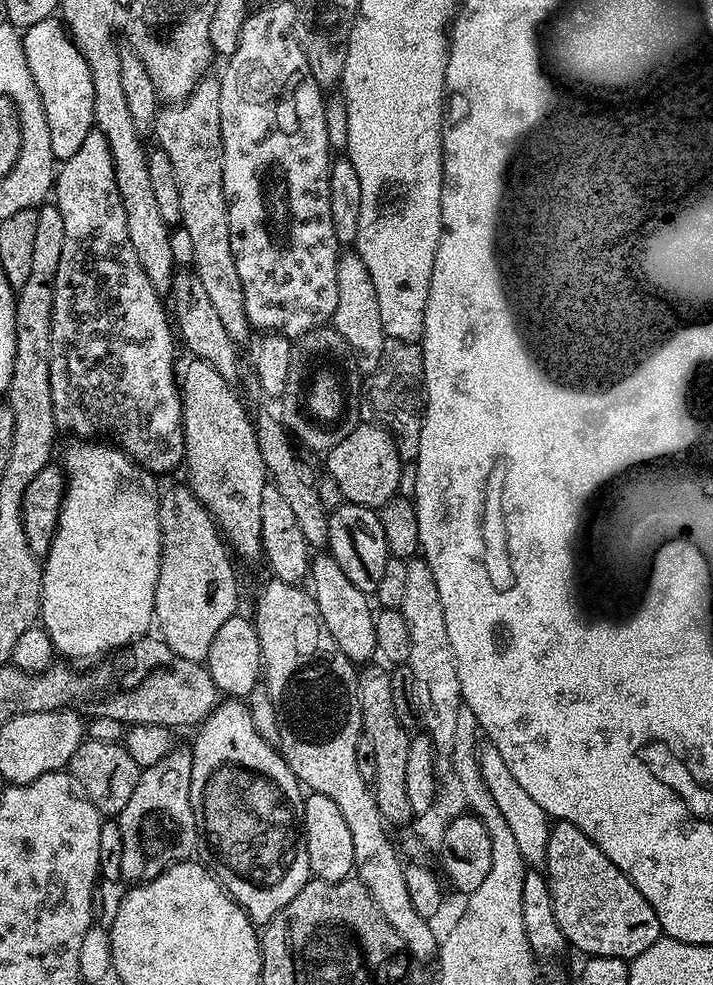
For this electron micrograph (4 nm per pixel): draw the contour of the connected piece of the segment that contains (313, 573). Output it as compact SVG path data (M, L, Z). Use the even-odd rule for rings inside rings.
M324 550L319 554L313 555L310 560L310 591L316 597L318 602L318 610L322 610L322 618L326 622L326 630L330 630L330 634L334 638L334 642L338 642L338 650L342 650L342 654L346 654L346 658L357 666L364 666L369 663L371 656L377 655L376 639L374 638L374 604L370 599L369 593L358 590L358 586L354 586L354 582L350 582L350 578L346 578L346 573L342 571L342 566L338 566L338 562L332 556L332 553Z

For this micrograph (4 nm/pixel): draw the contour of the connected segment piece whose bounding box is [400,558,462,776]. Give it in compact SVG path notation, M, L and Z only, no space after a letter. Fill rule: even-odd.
M412 558L406 563L406 591L400 612L406 618L406 630L410 630L410 658L406 666L414 674L414 686L418 690L420 723L436 747L437 773L444 776L451 771L457 715L462 701L458 666L454 662L450 634L446 634L446 614L442 614L442 598L438 598L438 582L434 582L434 574L423 558Z

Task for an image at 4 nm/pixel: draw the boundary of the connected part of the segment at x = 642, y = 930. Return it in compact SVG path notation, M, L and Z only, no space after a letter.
M557 820L550 827L550 838L546 842L546 879L550 898L554 898L554 915L558 918L558 926L562 926L564 939L571 947L573 944L578 951L584 952L585 957L609 956L630 962L660 940L658 914L654 914L650 902L646 902L634 882L630 882L630 878L626 878L626 874L622 874L622 870L598 850L596 843L586 838L578 826L565 820Z

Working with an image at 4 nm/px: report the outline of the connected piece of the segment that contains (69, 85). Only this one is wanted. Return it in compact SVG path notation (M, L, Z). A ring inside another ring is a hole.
M49 18L23 29L22 39L26 66L30 66L30 74L34 74L34 86L38 86L38 94L42 98L46 126L50 126L50 150L54 150L54 158L58 162L69 160L82 146L86 134L94 131L94 78L90 76L90 66L86 66L86 58L82 58L78 46L68 35L68 29L59 19Z

